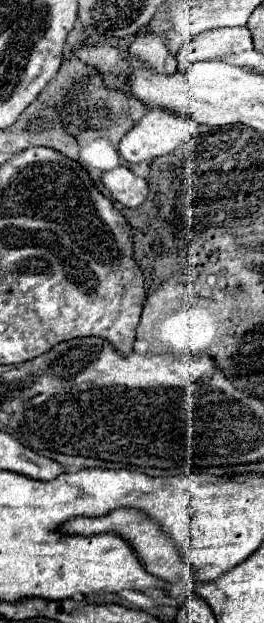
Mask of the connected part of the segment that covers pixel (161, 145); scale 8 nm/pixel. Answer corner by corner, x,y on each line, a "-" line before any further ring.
152,108
144,114
144,118
122,138
118,152
124,160
138,164
138,162
150,162
158,156
170,154
176,146
180,146
182,142
190,140
198,130
198,124
186,116
180,116
178,112
170,112
164,108

